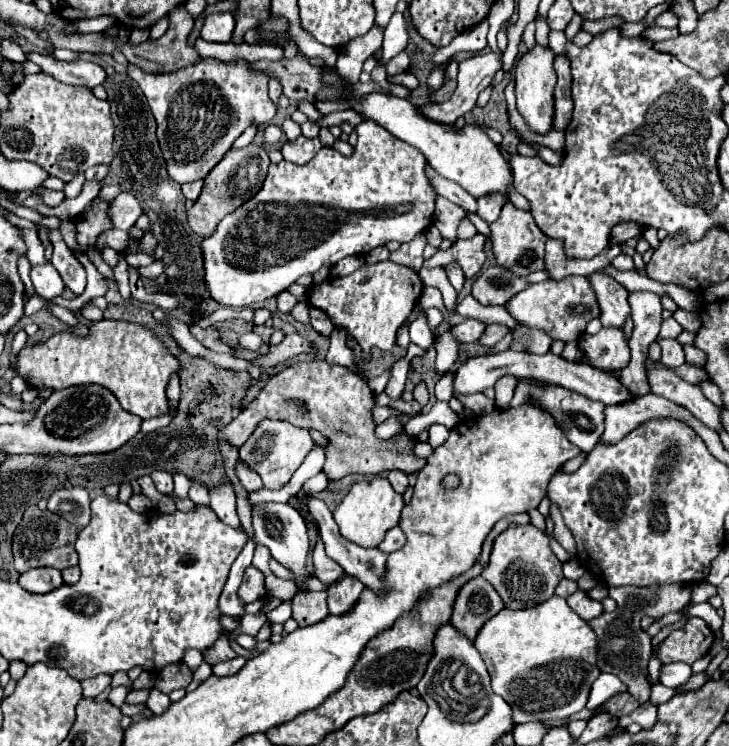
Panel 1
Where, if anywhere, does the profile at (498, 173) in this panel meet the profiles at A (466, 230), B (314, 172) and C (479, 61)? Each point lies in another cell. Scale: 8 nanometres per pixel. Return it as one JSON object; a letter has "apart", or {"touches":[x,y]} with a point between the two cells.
{"A":"apart","B":{"touches":[397,138]},"C":{"touches":[433,119]}}

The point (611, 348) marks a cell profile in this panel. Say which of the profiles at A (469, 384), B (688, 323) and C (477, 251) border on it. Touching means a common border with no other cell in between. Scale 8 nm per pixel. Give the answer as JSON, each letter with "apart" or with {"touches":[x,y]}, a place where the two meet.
{"A":{"touches":[601,369]},"B":"apart","C":"apart"}

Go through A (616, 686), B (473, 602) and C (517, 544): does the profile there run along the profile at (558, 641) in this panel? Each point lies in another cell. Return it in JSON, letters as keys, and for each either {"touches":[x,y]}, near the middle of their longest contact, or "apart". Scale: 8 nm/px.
{"A":{"touches":[590,688]},"B":{"touches":[486,622]},"C":{"touches":[529,607]}}

